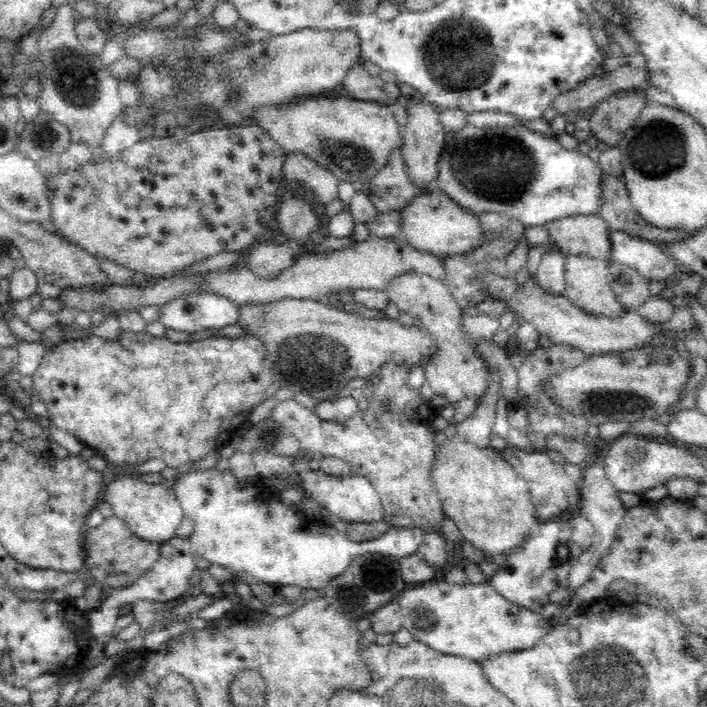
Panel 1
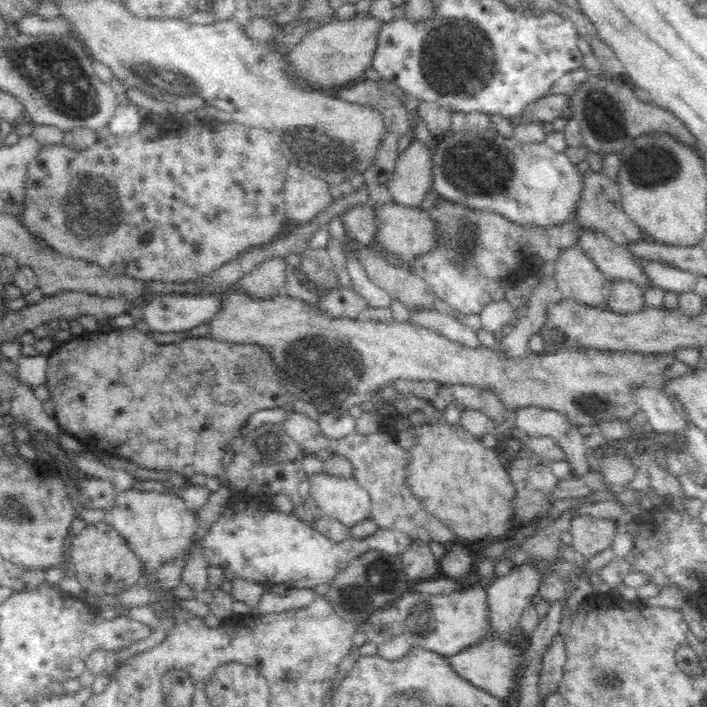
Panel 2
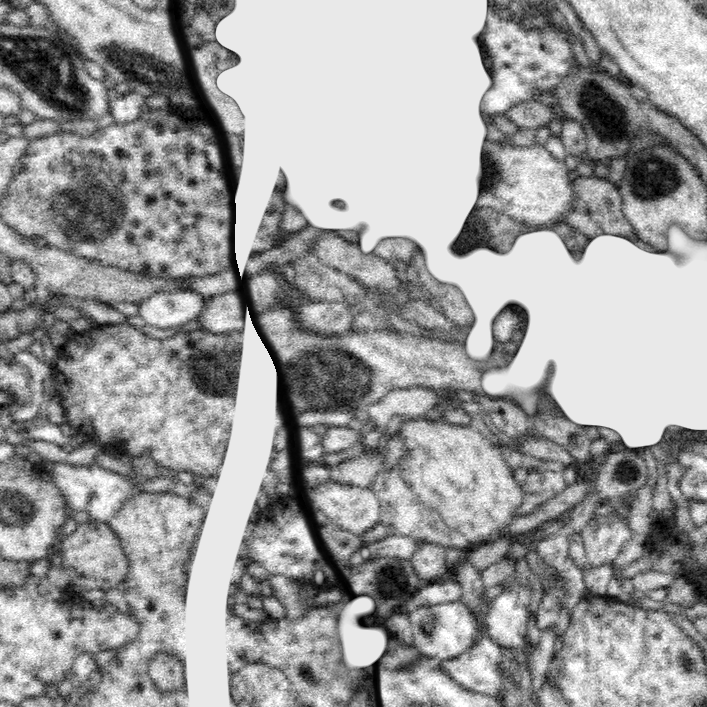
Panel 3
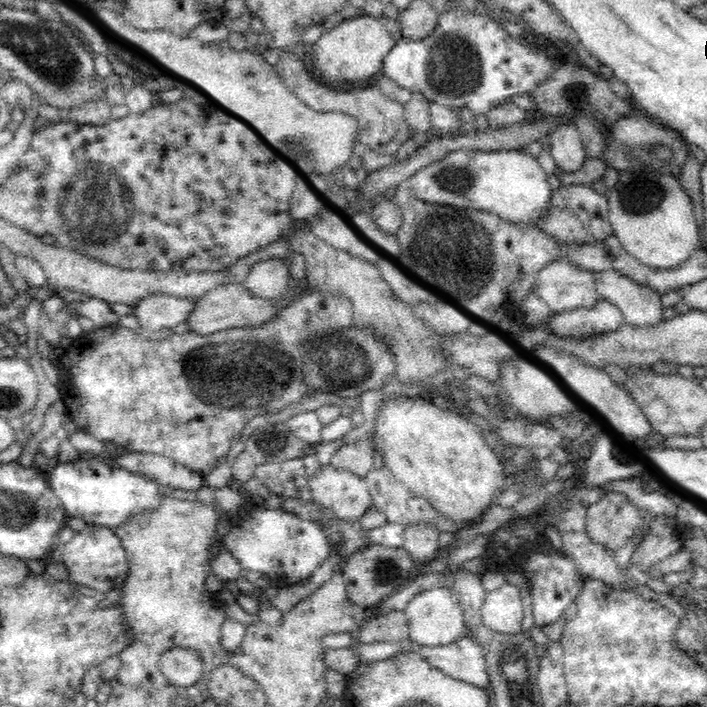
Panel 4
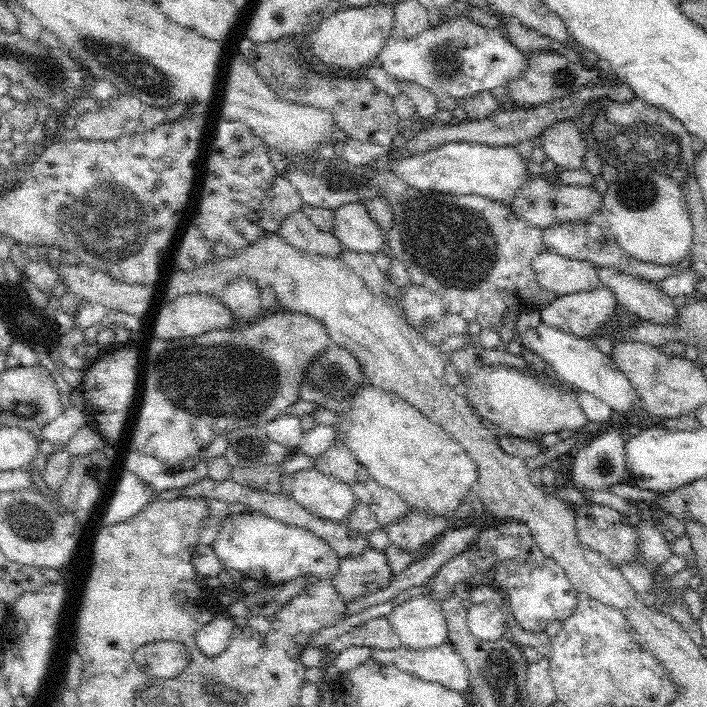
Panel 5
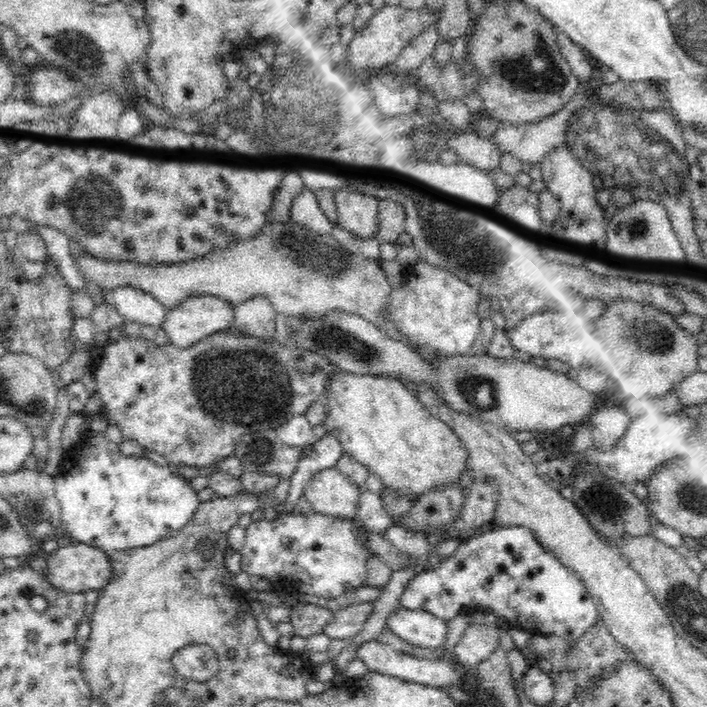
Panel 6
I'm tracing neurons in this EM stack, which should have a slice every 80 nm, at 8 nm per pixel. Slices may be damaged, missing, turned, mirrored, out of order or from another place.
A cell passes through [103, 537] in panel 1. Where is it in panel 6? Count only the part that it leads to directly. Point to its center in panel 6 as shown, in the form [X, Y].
[73, 568]

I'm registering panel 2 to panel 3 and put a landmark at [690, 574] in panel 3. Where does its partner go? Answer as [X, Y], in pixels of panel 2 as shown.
[687, 572]

